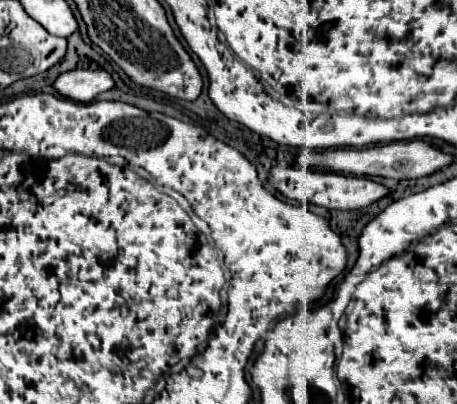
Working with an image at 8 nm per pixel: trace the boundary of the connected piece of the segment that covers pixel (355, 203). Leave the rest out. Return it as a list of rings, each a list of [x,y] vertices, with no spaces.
[[[276,166],[270,170],[270,182],[276,190],[280,190],[290,200],[300,202],[312,202],[316,206],[324,206],[328,210],[360,210],[366,208],[380,198],[384,198],[390,190],[374,180],[352,176],[352,174],[340,174],[340,172],[324,172],[324,170],[306,170],[300,166]]]

